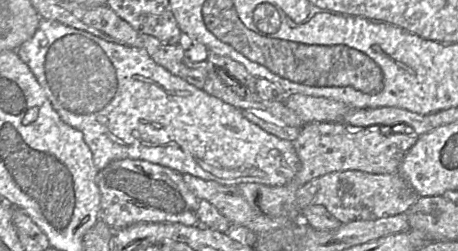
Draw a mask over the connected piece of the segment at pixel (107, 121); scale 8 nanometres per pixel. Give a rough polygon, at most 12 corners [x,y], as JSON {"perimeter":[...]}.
{"perimeter":[[42,19],[17,55],[98,170],[282,186],[294,143],[144,50]]}

